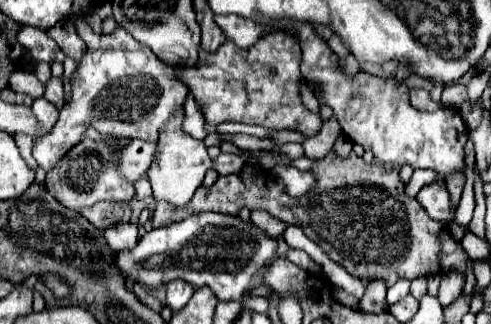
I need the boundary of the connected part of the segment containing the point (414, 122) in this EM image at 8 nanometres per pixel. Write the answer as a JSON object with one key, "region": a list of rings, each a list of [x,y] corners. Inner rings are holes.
{"region":[[[291,18],[279,20],[279,24],[291,26],[299,34],[303,52],[301,74],[307,84],[315,86],[317,100],[333,108],[333,116],[351,142],[361,144],[363,150],[371,150],[375,160],[381,164],[433,168],[441,176],[447,176],[453,170],[463,170],[467,126],[456,111],[444,107],[436,112],[419,112],[409,104],[409,88],[405,82],[399,82],[397,78],[377,78],[375,74],[363,70],[359,70],[355,76],[347,76],[339,66],[339,58],[315,32],[313,24]]]}

